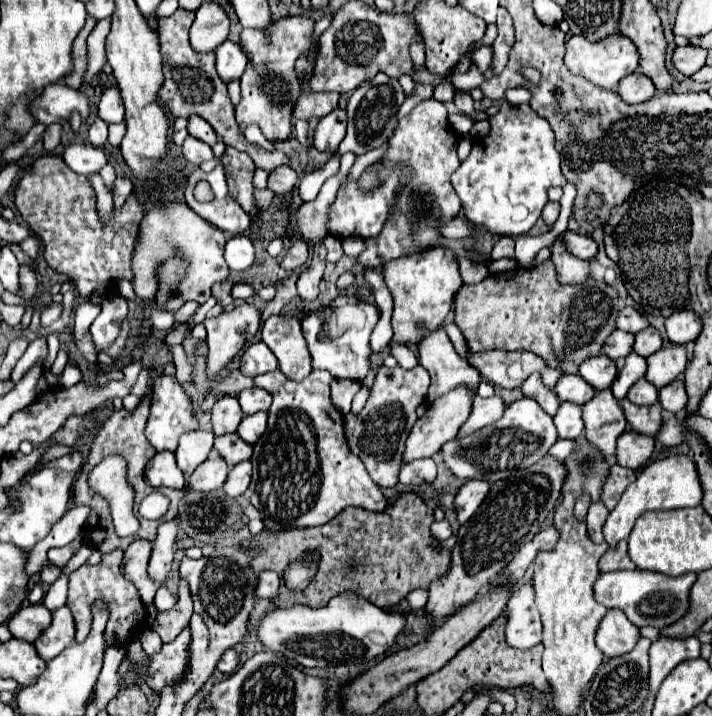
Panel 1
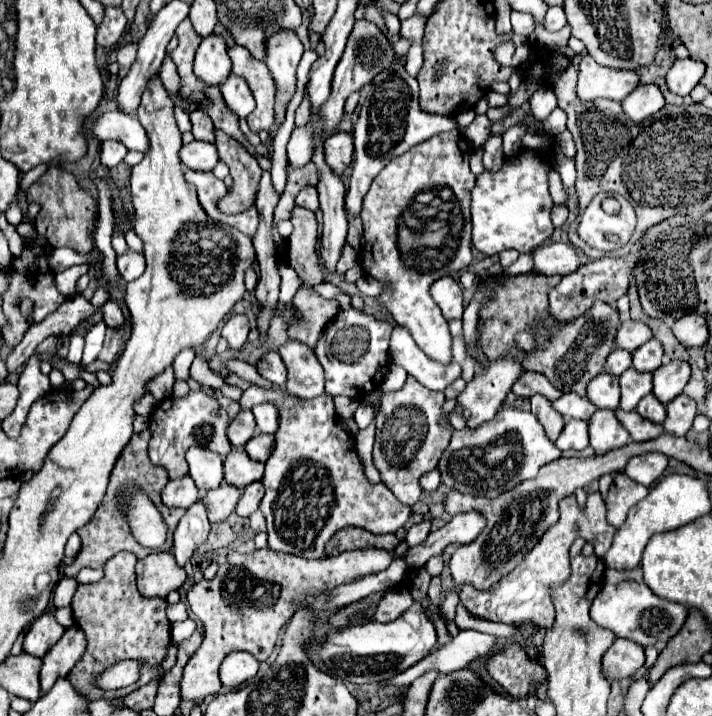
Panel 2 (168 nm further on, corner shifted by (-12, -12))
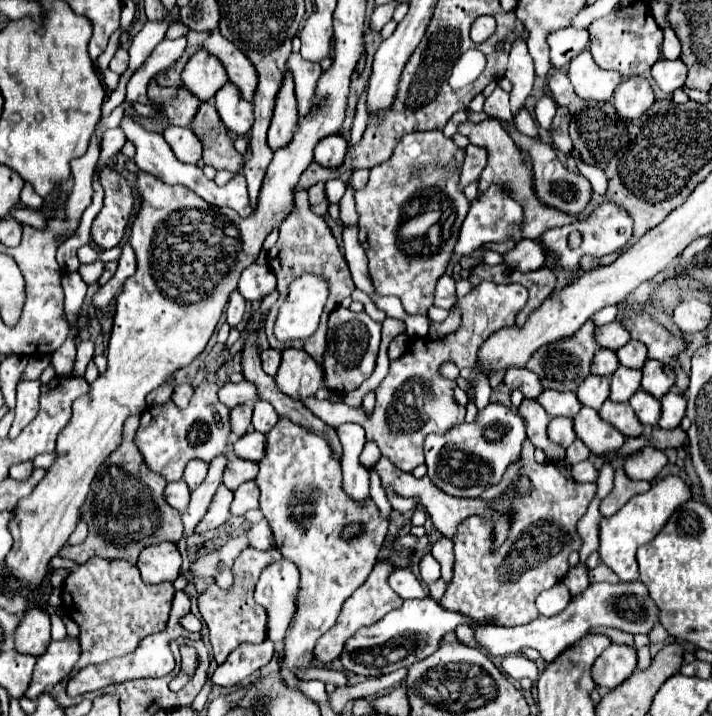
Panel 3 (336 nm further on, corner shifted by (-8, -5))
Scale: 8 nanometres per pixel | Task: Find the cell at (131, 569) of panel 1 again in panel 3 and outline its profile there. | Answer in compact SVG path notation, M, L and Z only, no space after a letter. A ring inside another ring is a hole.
M160 543L142 549L136 565L140 569L144 583L174 581L180 575L182 557L174 543Z

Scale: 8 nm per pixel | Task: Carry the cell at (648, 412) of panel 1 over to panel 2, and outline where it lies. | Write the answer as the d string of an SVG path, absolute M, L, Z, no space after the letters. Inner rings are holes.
M622 408L616 410L616 418L620 420L620 424L628 430L630 438L634 442L646 442L646 440L654 440L656 436L660 436L664 432L662 426L652 424L650 420L644 420L636 410L632 412L624 412Z

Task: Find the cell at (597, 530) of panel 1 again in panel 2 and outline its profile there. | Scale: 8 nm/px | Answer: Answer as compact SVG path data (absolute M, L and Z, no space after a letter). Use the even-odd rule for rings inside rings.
M600 492L588 494L586 506L578 506L574 496L568 496L560 502L560 520L552 524L544 536L540 538L540 544L536 544L524 560L508 574L504 576L496 586L490 590L476 590L470 584L464 584L460 588L460 602L466 606L466 610L474 618L482 620L492 620L492 622L504 622L504 624L518 624L518 622L532 622L544 628L552 628L554 624L554 606L552 606L552 596L550 590L554 586L564 584L570 578L570 558L568 550L576 538L584 538L586 542L594 544L594 554L600 558L604 552L608 552L612 544L616 528L612 528L606 520L606 506L602 502Z

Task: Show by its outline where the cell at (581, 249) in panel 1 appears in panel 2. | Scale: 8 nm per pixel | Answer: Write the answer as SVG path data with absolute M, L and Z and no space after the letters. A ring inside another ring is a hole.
M556 242L556 244L544 244L536 250L532 250L532 272L542 276L566 276L570 272L576 272L580 268L576 248L572 244Z

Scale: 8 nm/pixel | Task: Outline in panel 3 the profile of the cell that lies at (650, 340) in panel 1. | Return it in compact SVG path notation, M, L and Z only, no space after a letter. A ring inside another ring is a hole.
M630 341L622 349L618 349L616 355L620 359L620 365L630 369L642 369L648 359L648 349L646 345L640 345L640 341Z

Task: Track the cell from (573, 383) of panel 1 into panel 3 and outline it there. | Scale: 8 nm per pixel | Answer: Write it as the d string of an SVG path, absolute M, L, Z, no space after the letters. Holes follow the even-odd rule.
M546 389L536 399L550 417L576 417L576 413L582 409L582 403L574 393L556 393L552 389Z

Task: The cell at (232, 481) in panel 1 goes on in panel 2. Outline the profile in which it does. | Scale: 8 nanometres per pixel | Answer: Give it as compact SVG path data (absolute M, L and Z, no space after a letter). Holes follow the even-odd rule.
M252 482L248 488L242 490L242 498L236 506L236 514L238 516L250 516L252 512L256 512L262 496L264 496L264 486L260 482Z

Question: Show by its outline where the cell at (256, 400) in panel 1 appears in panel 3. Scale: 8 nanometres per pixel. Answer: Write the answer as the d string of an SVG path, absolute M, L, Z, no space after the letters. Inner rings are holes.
M256 401L254 403L254 415L252 415L252 427L260 433L268 433L274 425L276 425L278 417L276 417L276 409L272 409L272 405L268 405L268 401Z

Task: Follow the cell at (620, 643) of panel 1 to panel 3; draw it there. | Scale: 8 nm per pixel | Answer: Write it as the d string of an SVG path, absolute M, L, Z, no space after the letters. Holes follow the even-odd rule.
M612 643L596 659L592 667L592 679L598 687L618 687L636 669L636 649L628 645Z

